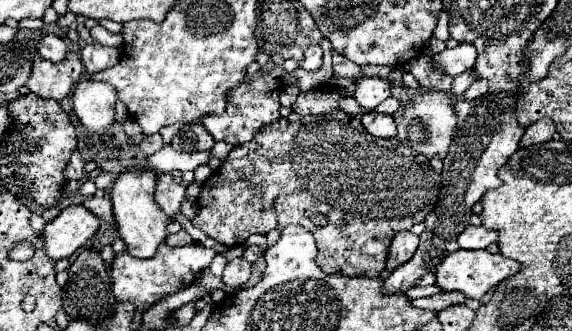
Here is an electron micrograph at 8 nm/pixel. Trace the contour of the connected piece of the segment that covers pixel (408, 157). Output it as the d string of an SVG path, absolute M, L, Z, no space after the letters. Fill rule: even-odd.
M345 111L309 117L291 113L289 119L279 119L261 129L251 143L237 145L215 175L217 177L207 181L207 185L201 185L197 215L191 221L197 229L223 245L237 247L243 245L249 235L265 235L271 229L297 223L313 233L321 271L345 277L379 277L385 269L393 235L411 229L415 223L423 223L427 213L433 211L433 203L437 203L441 189L441 177L433 171L429 159L413 153L399 143L397 137L377 139L369 135L361 121ZM313 213L325 215L329 221L327 227L315 227L311 223Z

